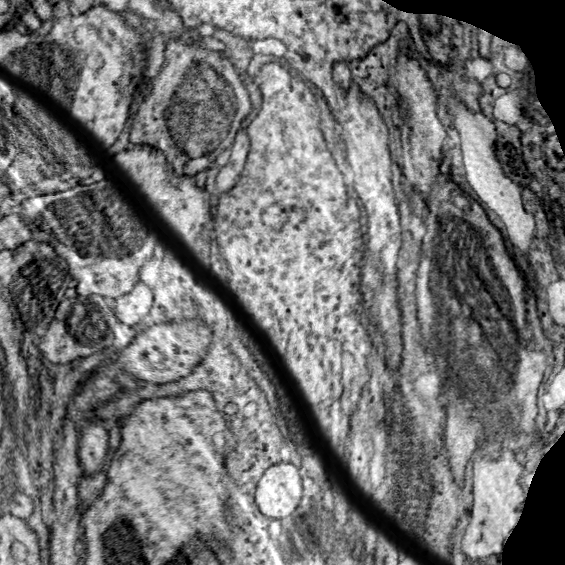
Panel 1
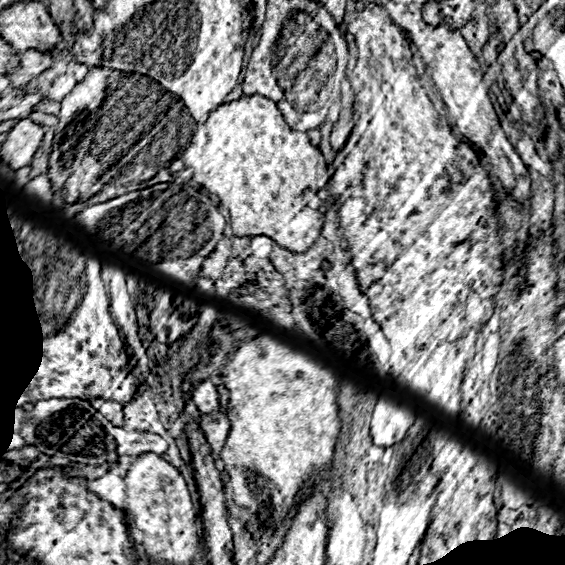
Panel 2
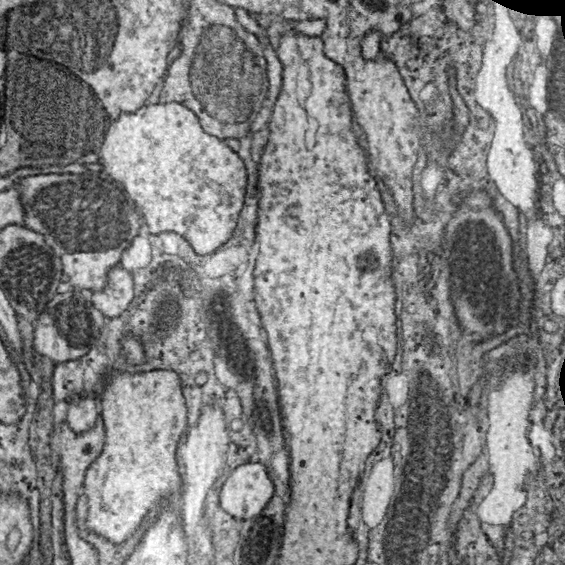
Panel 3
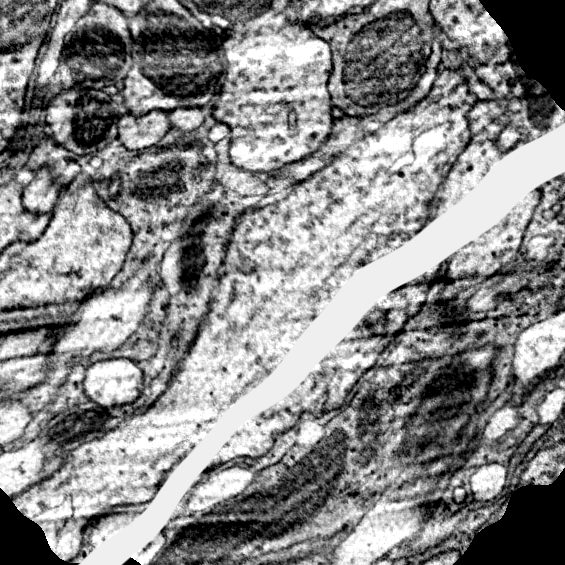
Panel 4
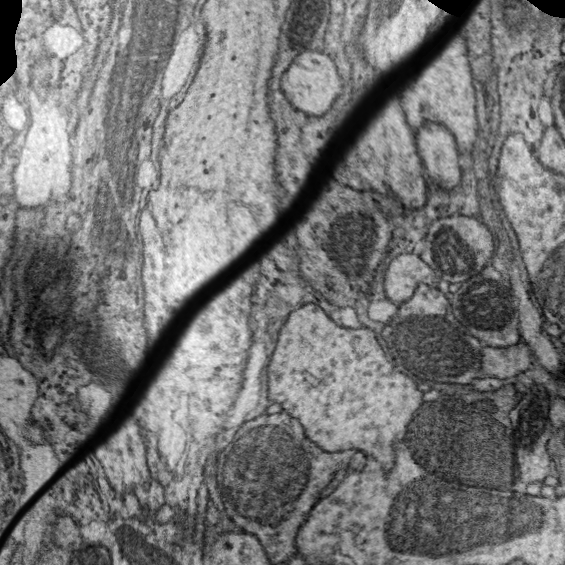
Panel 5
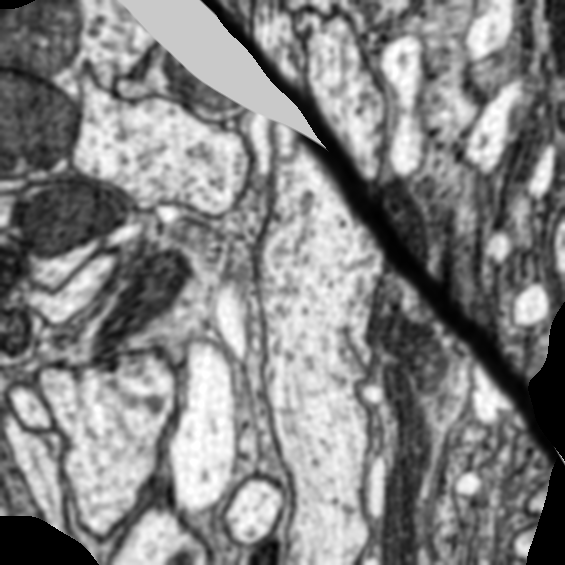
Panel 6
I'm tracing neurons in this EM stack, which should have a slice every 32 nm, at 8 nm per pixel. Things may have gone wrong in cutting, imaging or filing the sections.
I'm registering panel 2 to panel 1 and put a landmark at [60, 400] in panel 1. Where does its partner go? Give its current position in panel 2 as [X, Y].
[176, 373]

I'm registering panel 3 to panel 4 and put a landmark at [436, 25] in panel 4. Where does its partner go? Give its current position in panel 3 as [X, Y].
[238, 12]

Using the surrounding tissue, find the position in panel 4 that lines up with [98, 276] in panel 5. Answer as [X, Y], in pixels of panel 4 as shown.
[405, 394]

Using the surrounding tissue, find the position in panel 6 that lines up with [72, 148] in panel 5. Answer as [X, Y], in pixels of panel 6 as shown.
[469, 403]

